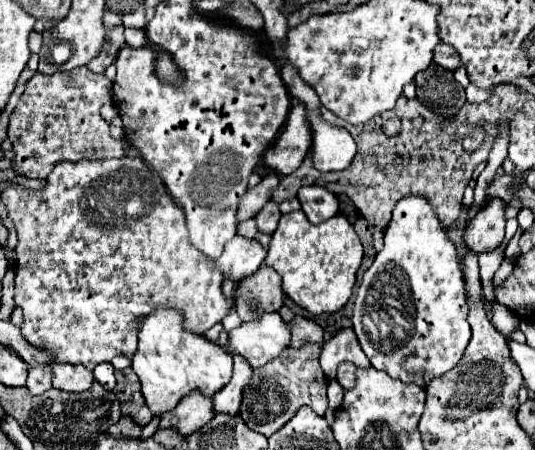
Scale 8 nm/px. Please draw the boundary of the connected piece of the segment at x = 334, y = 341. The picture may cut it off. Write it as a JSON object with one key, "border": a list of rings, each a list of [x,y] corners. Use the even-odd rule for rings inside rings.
{"border":[[[341,329],[337,335],[333,335],[329,341],[323,343],[321,347],[321,367],[327,375],[327,379],[335,379],[337,367],[343,361],[351,361],[357,367],[369,367],[371,363],[367,361],[367,355],[363,349],[359,349],[359,341],[353,333],[353,329]]]}

